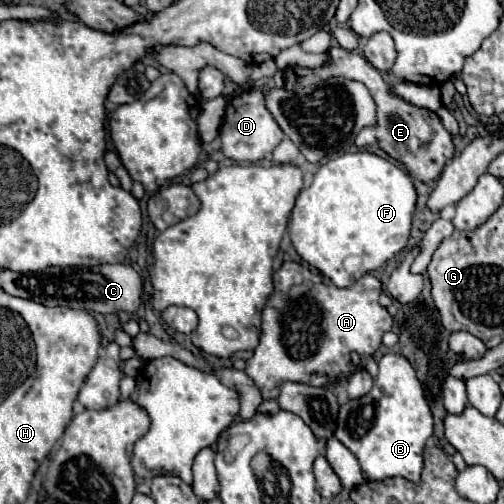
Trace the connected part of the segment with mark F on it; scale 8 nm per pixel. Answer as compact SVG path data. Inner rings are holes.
M371 152L341 154L325 162L311 186L299 192L291 210L289 236L305 262L345 288L407 246L415 200L415 186L399 166Z

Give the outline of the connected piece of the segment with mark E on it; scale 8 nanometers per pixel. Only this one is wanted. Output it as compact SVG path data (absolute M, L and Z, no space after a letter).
M333 46L333 48L329 48L329 56L331 56L331 60L319 68L297 68L297 66L285 68L285 88L287 90L303 88L307 84L325 80L329 76L343 76L343 78L363 82L369 88L369 92L377 104L377 124L373 128L363 128L359 132L359 136L355 138L355 144L359 148L363 148L363 146L373 146L373 140L375 140L377 146L383 152L387 152L391 158L401 162L413 178L417 178L421 182L437 180L445 162L451 160L455 154L453 136L445 130L439 116L427 108L419 108L415 104L395 96L391 92L389 84L381 78L381 74L361 54L343 50L341 46Z

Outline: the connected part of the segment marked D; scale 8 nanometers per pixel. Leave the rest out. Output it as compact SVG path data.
M257 88L243 92L241 96L235 96L233 100L229 100L227 108L225 108L225 120L221 126L221 150L227 158L235 160L235 162L259 162L263 160L263 156L271 150L275 150L275 146L283 140L283 130L279 128L279 124L273 120L273 116L267 112L265 104L263 104L263 92Z

